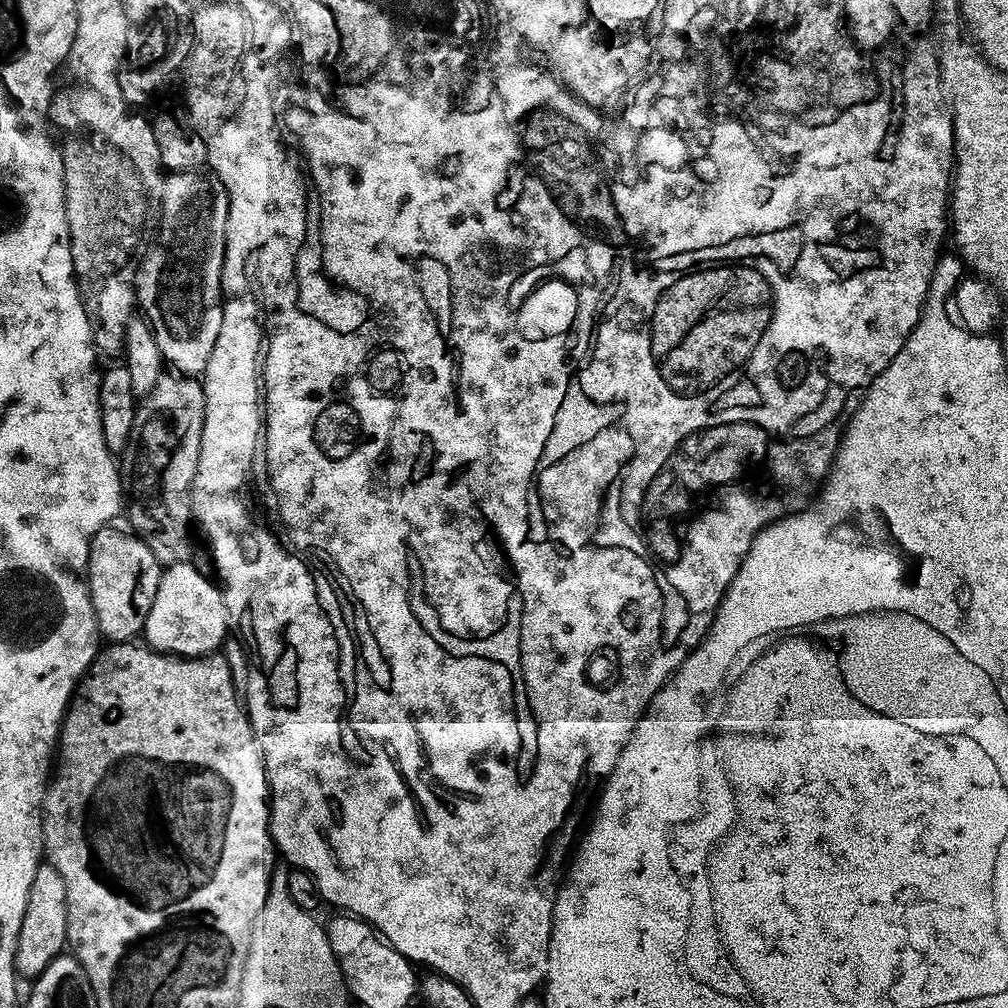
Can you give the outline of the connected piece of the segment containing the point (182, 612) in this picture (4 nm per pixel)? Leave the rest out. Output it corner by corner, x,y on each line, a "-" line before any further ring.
188,563
167,565
159,573
151,593
152,609
149,610
148,617
145,615
142,620
142,636
145,636
143,639
147,647
155,648
157,652
199,658
219,649
216,647
224,632
226,636
226,613
219,587

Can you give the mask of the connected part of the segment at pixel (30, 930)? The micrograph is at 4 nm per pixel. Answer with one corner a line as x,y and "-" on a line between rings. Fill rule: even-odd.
51,870
36,872
27,896
26,913
23,914
22,927
16,943
15,966
17,973
28,980
40,976
42,970
56,959
67,943
65,883
62,876

